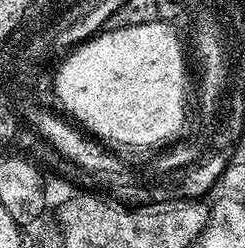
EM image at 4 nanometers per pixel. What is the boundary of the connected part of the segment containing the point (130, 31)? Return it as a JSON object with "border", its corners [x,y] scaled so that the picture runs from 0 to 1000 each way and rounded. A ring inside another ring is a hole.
{"border":[[[661,89],[429,121],[318,177],[229,262],[208,355],[229,415],[237,403],[351,536],[461,581],[624,597],[731,544],[755,500],[755,234],[759,202]]]}

